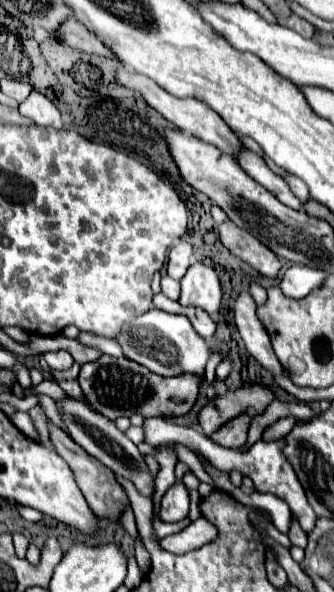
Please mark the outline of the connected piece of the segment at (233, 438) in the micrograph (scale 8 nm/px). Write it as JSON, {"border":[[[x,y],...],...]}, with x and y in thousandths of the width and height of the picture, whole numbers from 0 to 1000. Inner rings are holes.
{"border":[[[716,701],[704,708],[692,708],[686,715],[674,715],[656,728],[644,728],[632,735],[638,748],[680,755],[680,758],[716,758],[740,748],[740,728],[746,728],[746,715],[751,704],[746,701]]]}

